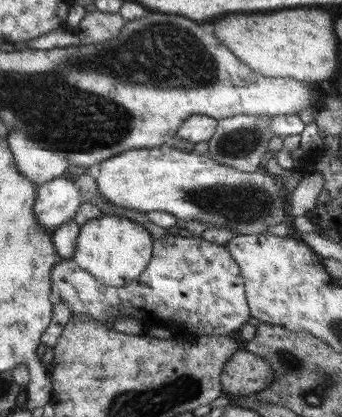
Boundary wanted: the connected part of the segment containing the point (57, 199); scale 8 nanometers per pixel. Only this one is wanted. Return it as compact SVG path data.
M69 173L37 184L34 216L52 236L57 226L75 217L83 201L83 194L78 185L70 179Z

